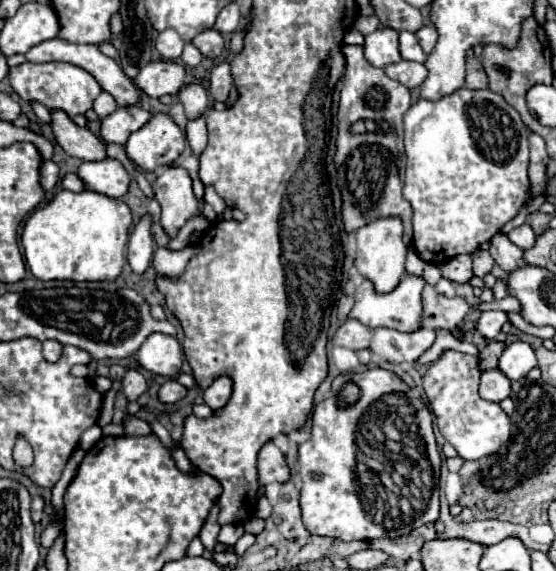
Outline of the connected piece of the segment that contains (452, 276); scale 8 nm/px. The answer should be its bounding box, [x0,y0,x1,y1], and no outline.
[439,253,473,283]

